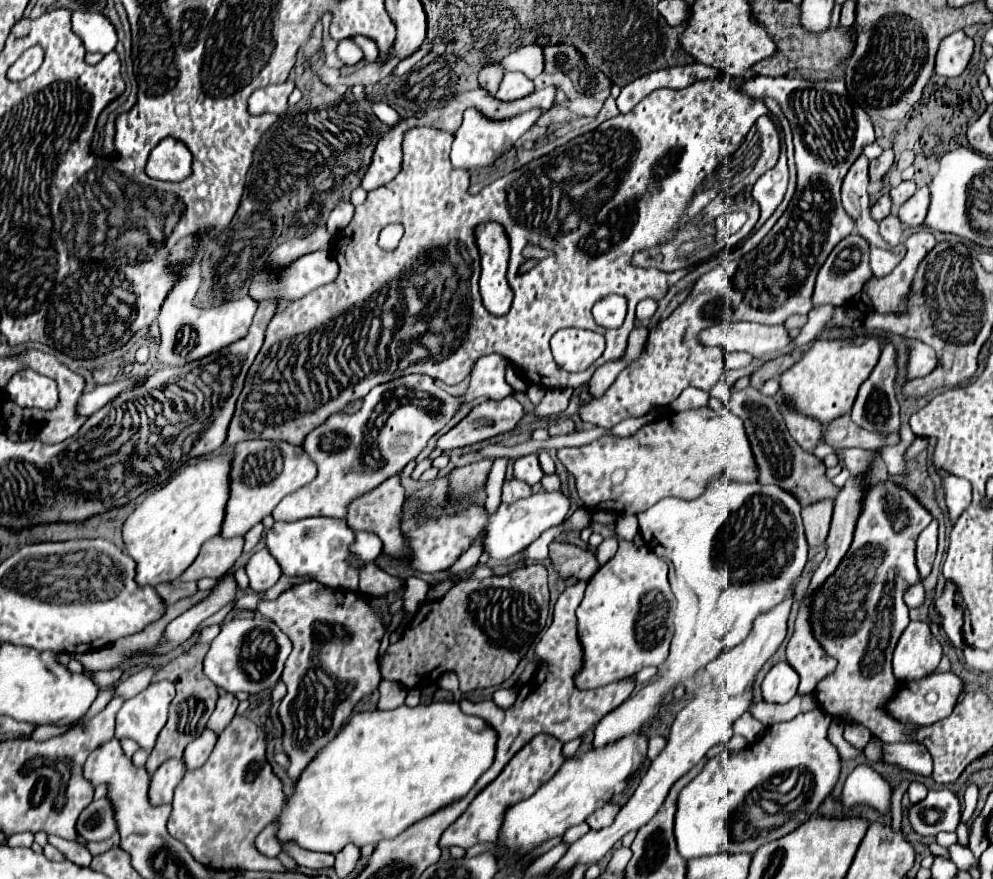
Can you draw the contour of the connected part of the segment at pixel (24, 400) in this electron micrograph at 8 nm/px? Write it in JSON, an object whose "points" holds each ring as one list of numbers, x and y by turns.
{"points":[[31,369,15,373,7,385,7,393,13,395,13,401,21,407,39,407,53,409,57,405,57,383,49,377,43,377]]}

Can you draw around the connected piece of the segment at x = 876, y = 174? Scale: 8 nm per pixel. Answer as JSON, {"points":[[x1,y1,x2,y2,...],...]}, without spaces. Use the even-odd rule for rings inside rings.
{"points":[[885,149,877,159,873,159,869,163,869,177,871,181,879,181,885,177,885,173,891,169,893,165,893,149]]}

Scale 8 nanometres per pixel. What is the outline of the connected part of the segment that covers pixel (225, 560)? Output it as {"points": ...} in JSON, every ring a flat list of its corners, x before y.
{"points":[[213,537,209,539,203,547,197,559,185,569,181,575,181,581,199,581,203,577,217,579,231,571,233,563,239,559,243,549,243,537,233,537,233,539,223,539,223,537]]}

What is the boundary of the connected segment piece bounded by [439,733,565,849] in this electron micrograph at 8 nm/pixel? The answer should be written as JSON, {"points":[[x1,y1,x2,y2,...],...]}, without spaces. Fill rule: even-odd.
{"points":[[539,733,537,737,533,737,517,755,513,755,513,759,499,773,499,777,477,793,477,797,469,803,469,807,461,813,461,817,443,831,439,839,439,847,443,849,443,847,459,845,467,849,477,843,497,841,497,833,499,833,505,811,513,807,515,803,531,797,543,783,547,783,559,771,563,763,565,763,563,743,557,737,547,733]]}

